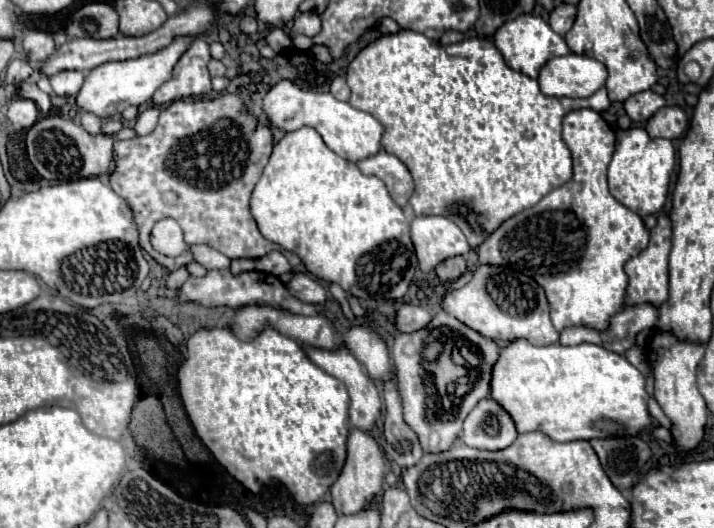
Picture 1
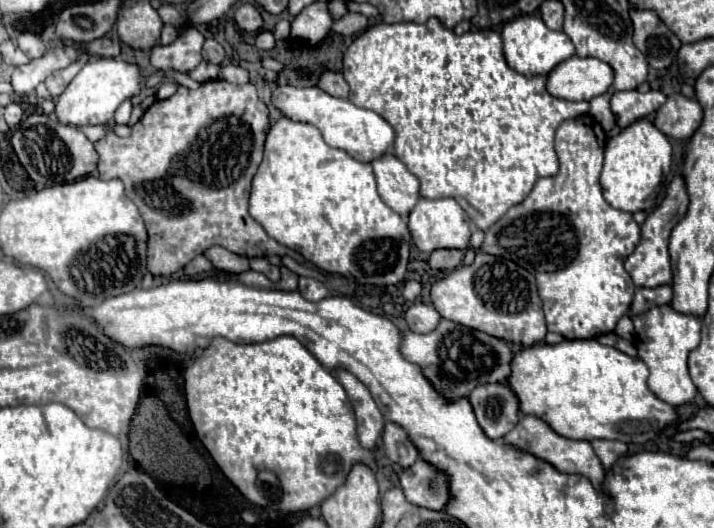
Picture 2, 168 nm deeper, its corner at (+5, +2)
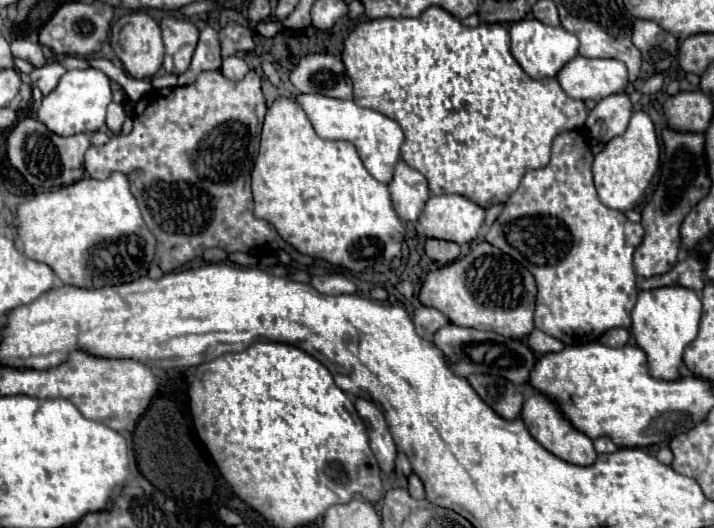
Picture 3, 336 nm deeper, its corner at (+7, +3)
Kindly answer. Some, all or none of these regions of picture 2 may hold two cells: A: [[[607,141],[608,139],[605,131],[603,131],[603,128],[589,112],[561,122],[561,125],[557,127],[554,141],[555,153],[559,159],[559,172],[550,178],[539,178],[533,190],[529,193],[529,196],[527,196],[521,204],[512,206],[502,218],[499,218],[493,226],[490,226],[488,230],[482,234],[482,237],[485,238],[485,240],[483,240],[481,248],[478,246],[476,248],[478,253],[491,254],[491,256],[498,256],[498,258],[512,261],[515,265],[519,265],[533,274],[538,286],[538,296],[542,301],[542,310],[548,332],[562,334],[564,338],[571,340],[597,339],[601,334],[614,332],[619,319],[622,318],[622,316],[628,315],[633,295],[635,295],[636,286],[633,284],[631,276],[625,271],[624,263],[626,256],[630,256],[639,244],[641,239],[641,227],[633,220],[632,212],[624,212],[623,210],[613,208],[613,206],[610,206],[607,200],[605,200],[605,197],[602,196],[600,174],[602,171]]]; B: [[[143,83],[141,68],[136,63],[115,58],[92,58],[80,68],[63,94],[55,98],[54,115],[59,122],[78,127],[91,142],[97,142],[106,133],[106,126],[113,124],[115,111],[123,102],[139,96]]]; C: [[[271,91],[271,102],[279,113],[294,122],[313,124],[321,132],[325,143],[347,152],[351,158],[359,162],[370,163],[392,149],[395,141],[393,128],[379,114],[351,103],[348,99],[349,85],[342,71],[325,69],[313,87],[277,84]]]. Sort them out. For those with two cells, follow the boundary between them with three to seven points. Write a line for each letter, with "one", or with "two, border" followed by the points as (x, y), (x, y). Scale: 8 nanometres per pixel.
A: one
B: two, border (105, 126), (103, 124), (83, 124), (78, 127)
C: two, border (316, 85), (331, 95), (347, 99)

